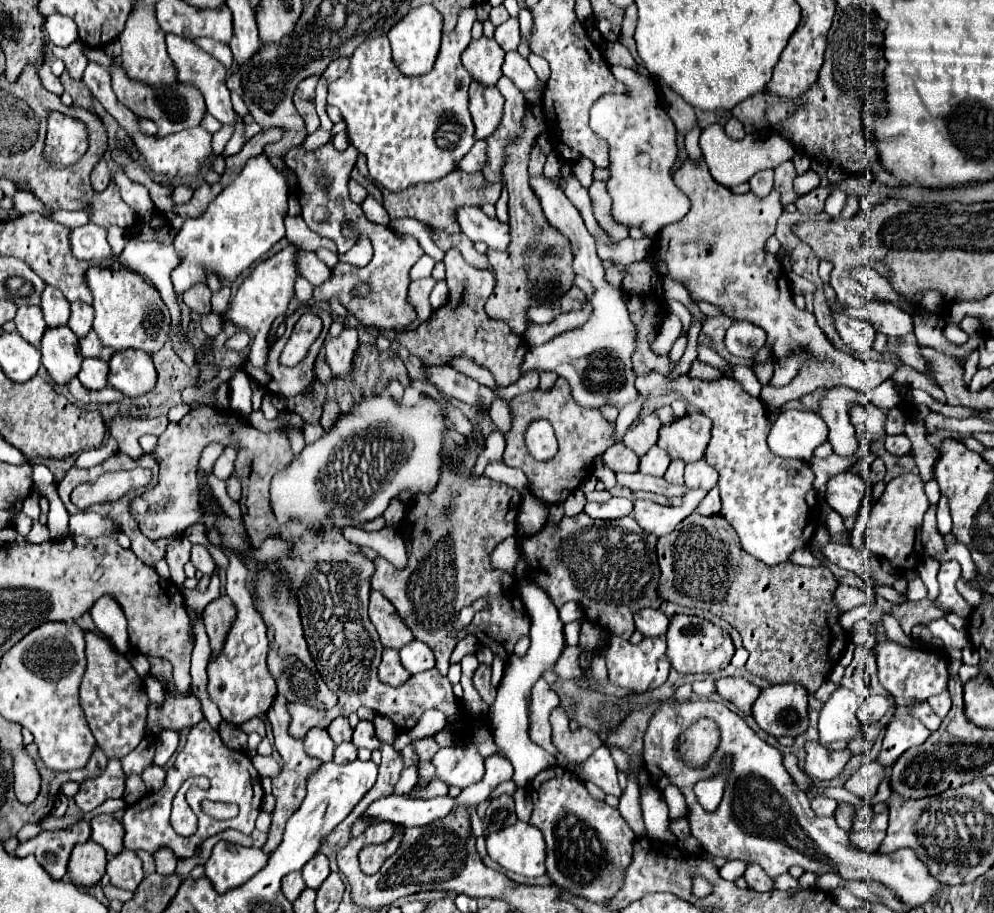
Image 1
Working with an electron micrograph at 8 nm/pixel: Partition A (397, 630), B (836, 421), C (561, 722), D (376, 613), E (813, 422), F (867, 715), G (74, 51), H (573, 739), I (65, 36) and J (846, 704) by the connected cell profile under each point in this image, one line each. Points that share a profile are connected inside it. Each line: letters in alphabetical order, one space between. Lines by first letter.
A D
B
C H
E
F
G
I
J

